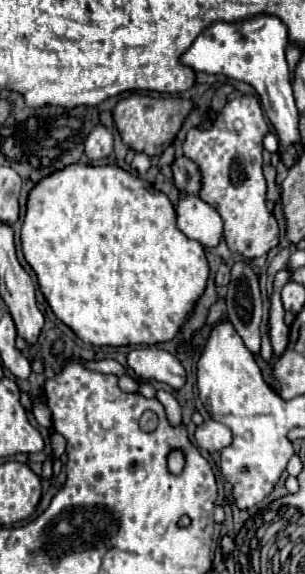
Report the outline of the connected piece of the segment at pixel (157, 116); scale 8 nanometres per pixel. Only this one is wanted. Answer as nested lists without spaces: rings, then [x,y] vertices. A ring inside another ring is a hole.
[[[134,93],[118,101],[118,105],[112,111],[112,117],[122,137],[122,143],[128,149],[154,157],[154,155],[160,155],[166,149],[166,145],[176,137],[192,107],[194,107],[192,101],[182,97],[148,97],[148,95]]]

